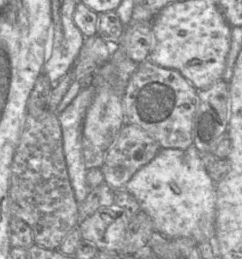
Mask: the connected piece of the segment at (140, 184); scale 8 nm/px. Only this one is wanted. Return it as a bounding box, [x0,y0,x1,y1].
[124,144,216,243]

